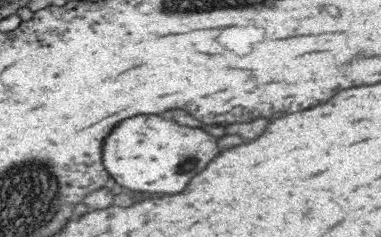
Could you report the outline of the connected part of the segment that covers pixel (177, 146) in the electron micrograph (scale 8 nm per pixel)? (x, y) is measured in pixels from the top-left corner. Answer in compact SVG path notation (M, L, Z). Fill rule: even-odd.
M134 116L118 122L102 144L102 164L110 178L134 192L178 194L186 188L190 178L206 168L218 154L216 136L202 128L180 126L160 116Z

